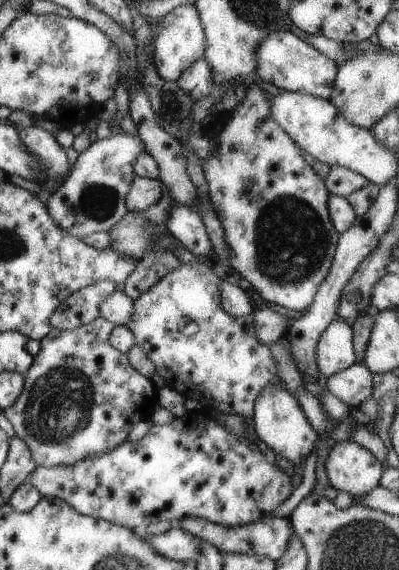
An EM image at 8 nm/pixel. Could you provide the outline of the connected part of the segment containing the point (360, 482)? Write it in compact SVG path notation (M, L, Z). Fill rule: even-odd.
M351 440L335 442L324 465L328 485L354 497L379 485L381 462L362 445Z

